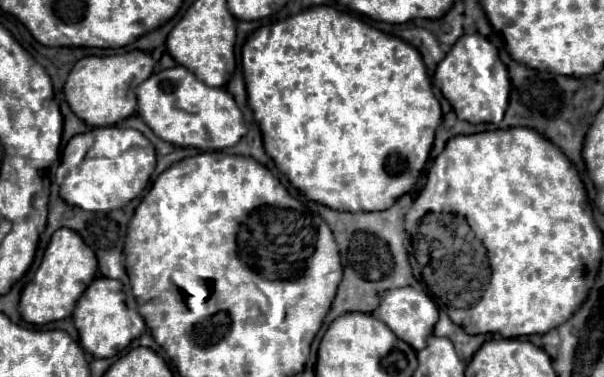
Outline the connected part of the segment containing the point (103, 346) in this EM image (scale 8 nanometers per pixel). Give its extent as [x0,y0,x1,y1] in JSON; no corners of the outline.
[74,277,146,359]

